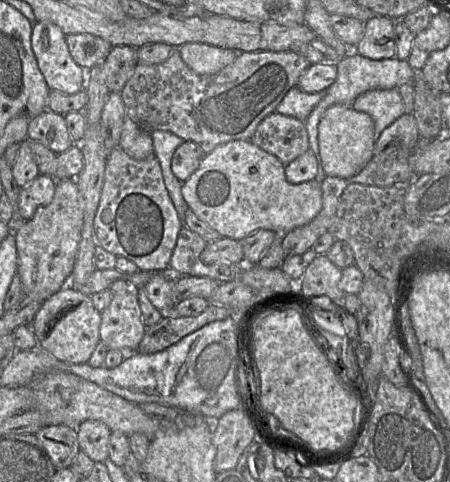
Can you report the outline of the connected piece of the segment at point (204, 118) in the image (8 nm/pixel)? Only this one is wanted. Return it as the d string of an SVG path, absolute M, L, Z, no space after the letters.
M178 50L159 64L137 64L127 80L121 97L126 115L141 129L169 131L184 141L197 143L205 154L217 146L234 140L250 140L260 122L276 112L286 93L297 87L302 74L310 66L305 56L293 51L241 52L228 66L210 75L200 75L191 70L182 60Z

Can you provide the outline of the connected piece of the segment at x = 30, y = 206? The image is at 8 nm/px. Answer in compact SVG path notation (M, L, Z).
M39 174L31 183L21 187L18 216L28 221L40 207L50 204L55 194L56 182L53 176Z

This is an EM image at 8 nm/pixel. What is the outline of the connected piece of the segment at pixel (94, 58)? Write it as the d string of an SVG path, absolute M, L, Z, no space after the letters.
M89 33L68 34L66 43L72 58L84 70L101 64L113 47L103 38Z

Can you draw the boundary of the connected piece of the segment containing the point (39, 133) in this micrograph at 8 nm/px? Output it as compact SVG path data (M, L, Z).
M50 110L30 119L27 138L39 141L56 154L67 151L75 144L68 132L64 115Z

